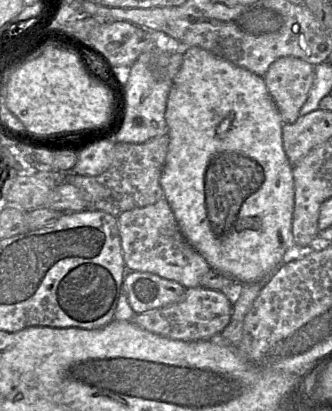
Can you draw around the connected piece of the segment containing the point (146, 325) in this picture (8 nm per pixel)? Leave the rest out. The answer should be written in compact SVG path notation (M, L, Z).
M204 287L187 288L173 304L136 314L130 320L139 327L159 336L181 340L198 341L211 339L225 329L231 321L233 305L220 290Z

